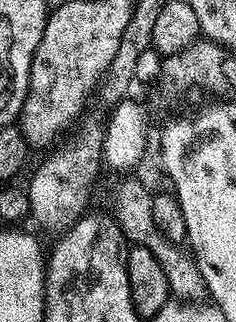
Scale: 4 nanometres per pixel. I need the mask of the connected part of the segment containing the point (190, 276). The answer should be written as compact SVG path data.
M133 178L125 183L115 198L113 217L123 230L123 237L131 246L149 248L157 260L161 260L161 268L165 271L165 280L169 280L172 299L183 304L199 304L208 297L207 285L197 268L195 259L180 244L173 243L162 234L161 228L153 220L153 190L139 178Z

